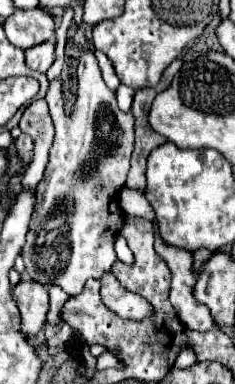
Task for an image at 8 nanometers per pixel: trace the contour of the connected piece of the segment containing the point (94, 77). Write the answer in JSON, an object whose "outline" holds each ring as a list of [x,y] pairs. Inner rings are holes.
{"outline":[[[84,52],[78,64],[78,100],[72,114],[66,115],[64,112],[62,86],[58,80],[50,82],[45,100],[55,128],[54,144],[50,148],[50,162],[44,172],[44,180],[40,180],[40,188],[36,190],[36,208],[30,220],[26,244],[22,248],[22,258],[32,280],[44,284],[46,288],[50,284],[58,284],[66,294],[76,296],[82,292],[86,280],[102,278],[102,274],[108,272],[116,262],[114,228],[124,226],[124,212],[118,202],[118,192],[126,184],[130,168],[130,154],[134,146],[134,118],[130,112],[122,112],[118,108],[116,96],[104,84],[98,60],[92,52]]]}

